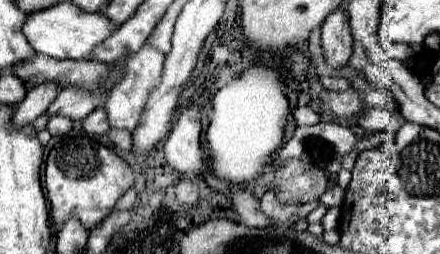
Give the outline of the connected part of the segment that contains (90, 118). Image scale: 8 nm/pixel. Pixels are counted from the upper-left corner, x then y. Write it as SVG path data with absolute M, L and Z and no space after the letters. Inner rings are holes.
M97 107L95 111L91 111L85 119L83 119L83 129L89 135L105 135L109 131L109 123L107 123L107 113L103 107Z

